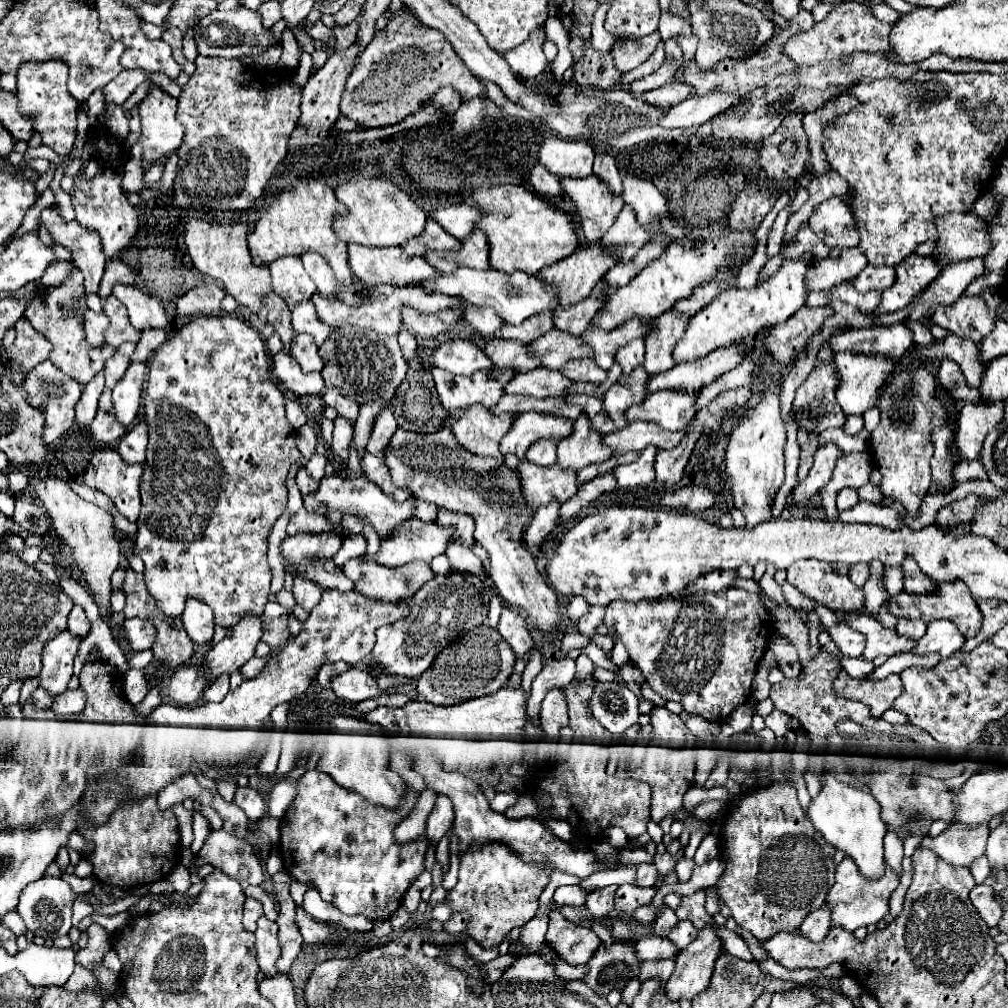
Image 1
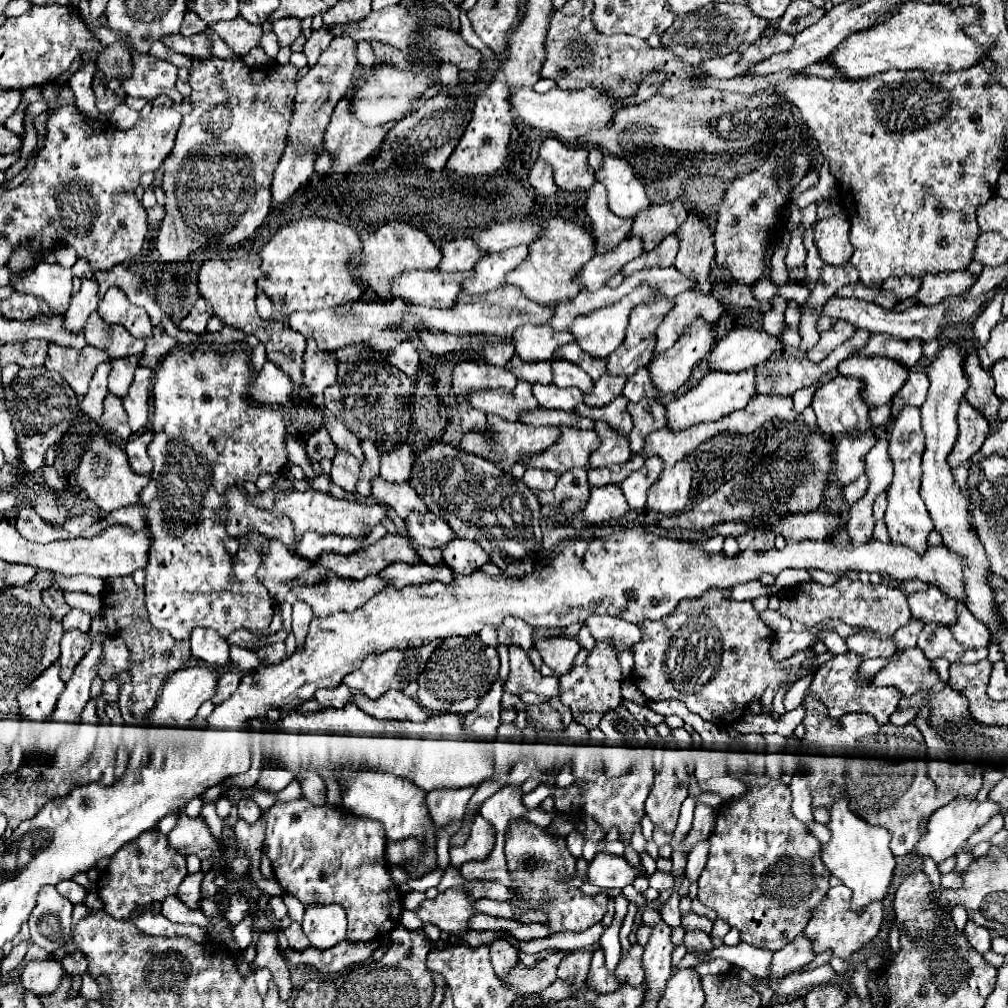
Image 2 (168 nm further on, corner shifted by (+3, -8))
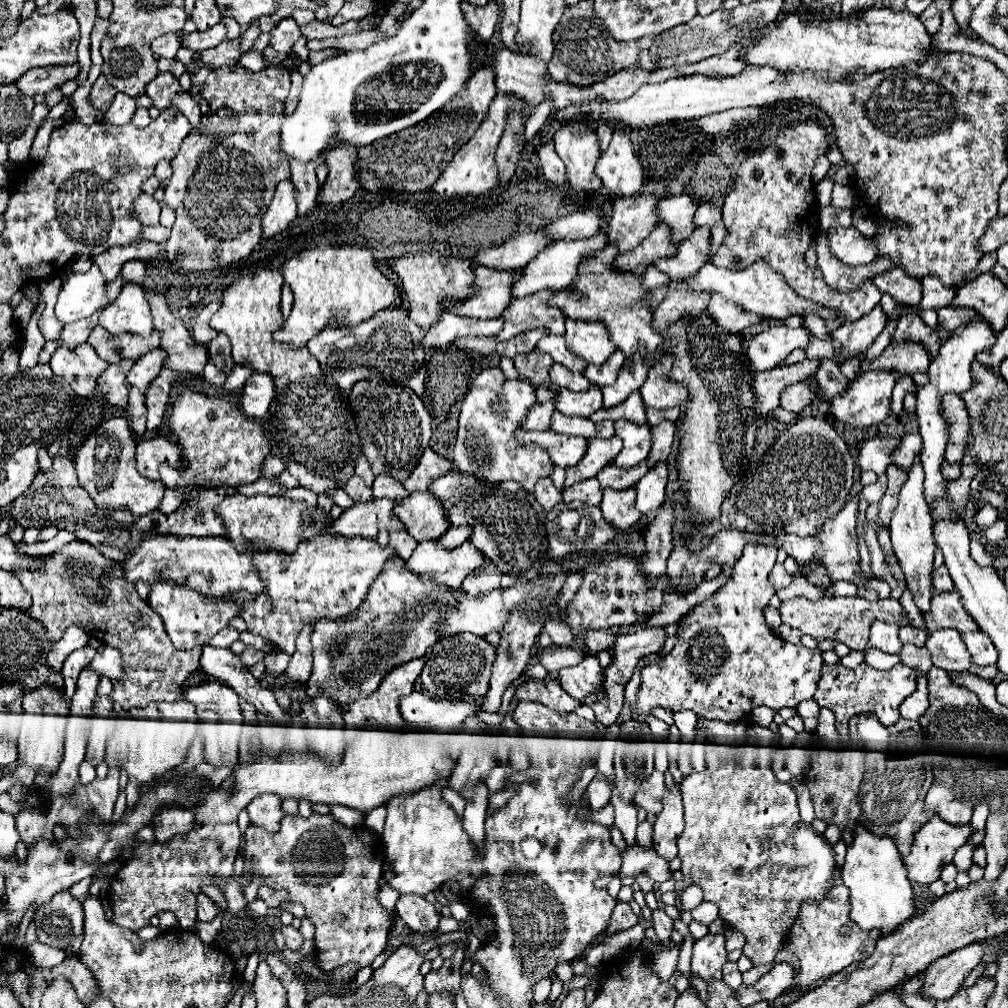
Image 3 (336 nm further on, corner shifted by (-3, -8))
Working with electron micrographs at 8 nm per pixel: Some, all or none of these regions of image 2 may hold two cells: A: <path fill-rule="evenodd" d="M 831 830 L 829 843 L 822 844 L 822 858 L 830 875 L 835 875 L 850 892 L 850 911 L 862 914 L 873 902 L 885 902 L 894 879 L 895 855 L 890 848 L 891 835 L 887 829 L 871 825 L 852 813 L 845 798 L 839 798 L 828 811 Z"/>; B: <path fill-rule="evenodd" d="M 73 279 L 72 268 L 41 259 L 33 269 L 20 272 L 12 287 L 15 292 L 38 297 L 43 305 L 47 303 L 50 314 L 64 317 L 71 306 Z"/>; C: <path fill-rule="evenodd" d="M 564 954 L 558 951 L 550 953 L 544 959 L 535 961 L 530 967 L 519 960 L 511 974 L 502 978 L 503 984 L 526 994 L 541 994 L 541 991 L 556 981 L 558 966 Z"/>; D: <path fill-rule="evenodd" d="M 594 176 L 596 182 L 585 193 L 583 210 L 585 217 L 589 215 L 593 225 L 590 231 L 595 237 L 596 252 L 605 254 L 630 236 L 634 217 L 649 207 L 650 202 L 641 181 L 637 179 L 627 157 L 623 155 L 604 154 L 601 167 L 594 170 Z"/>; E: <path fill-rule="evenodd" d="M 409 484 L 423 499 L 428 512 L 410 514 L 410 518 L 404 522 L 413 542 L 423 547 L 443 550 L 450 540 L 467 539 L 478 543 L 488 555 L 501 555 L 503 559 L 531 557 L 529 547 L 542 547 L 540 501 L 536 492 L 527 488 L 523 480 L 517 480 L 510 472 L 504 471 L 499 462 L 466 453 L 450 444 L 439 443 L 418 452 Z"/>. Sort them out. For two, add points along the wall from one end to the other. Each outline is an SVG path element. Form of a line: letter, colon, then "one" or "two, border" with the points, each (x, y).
A: one
B: one
C: one
D: two, border (596, 182), (600, 182), (604, 187), (608, 207), (613, 213), (633, 218)
E: two, border (428, 512), (442, 518), (456, 537)

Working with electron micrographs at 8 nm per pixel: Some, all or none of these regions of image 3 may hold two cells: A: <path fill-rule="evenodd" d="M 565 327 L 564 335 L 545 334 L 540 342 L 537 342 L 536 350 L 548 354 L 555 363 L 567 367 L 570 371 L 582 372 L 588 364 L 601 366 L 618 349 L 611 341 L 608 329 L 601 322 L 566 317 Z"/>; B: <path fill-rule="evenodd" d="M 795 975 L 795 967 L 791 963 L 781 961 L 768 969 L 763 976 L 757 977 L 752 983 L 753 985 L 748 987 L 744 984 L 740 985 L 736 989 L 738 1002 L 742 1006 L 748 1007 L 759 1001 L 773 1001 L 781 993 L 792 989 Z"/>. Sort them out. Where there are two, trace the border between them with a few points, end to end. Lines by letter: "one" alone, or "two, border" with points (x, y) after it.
A: two, border (564, 335), (567, 347), (588, 363)
B: one

